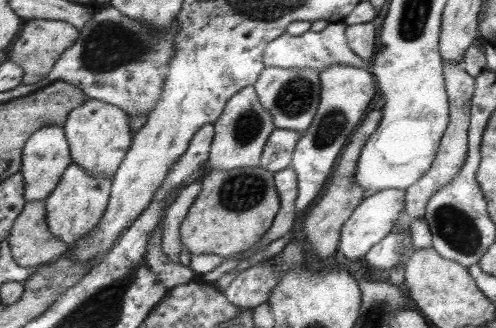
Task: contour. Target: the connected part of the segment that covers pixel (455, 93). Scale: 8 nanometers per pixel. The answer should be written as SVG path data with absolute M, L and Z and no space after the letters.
M444 62L443 75L445 76L445 89L447 90L449 102L449 123L444 136L441 138L432 166L424 174L423 178L420 178L420 180L412 184L405 191L406 201L404 209L406 209L406 213L408 213L412 220L418 219L418 217L424 219L424 211L426 211L428 199L432 198L432 195L436 194L437 191L440 191L444 184L448 184L448 182L456 177L466 162L469 149L467 136L470 115L468 110L475 89L475 77L468 74L460 65L460 62Z

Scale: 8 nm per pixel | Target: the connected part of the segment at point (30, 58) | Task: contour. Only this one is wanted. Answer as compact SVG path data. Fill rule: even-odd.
M35 19L28 21L19 39L3 54L8 60L17 62L25 68L24 84L32 85L42 82L55 69L63 54L70 50L81 37L81 30L71 22L54 19Z

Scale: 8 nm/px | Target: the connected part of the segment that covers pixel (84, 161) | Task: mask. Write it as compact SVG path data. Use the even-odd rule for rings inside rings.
M94 98L73 110L65 126L75 162L96 177L116 176L135 141L131 120L131 115L123 107Z

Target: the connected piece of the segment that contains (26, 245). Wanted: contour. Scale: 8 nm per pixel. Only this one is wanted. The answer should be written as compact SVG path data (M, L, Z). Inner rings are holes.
M29 202L8 240L16 261L22 266L48 265L71 251L48 223L48 202Z

